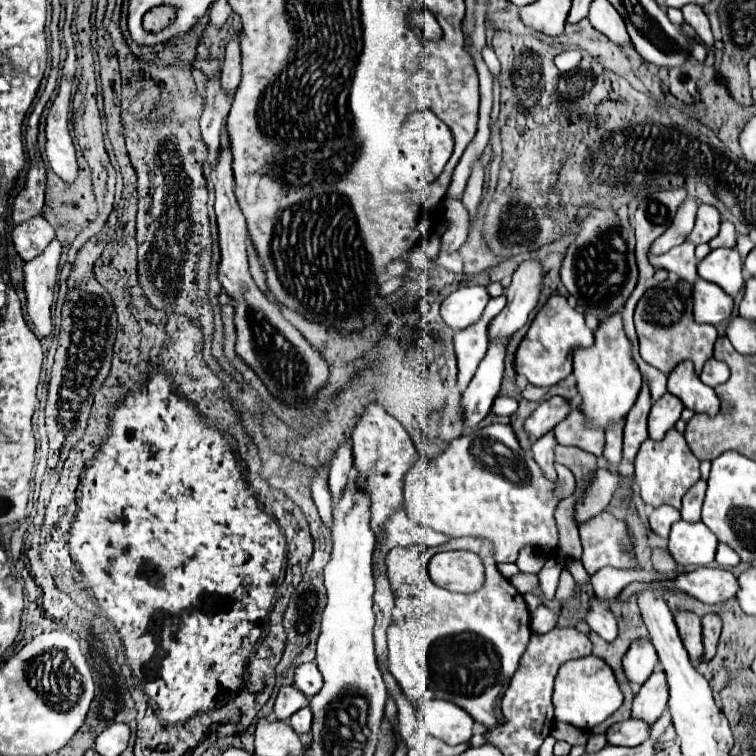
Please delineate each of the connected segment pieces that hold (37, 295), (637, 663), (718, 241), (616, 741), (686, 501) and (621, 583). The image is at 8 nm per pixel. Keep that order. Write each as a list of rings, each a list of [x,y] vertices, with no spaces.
[[[55,238],[39,256],[25,262],[23,266],[27,314],[39,336],[49,336],[53,332],[51,306],[55,304],[59,256],[61,256],[61,244]]]
[[[637,638],[631,642],[629,652],[623,658],[623,670],[633,686],[641,686],[653,672],[655,664],[659,662],[657,652],[649,638]]]
[[[727,220],[721,222],[721,230],[719,234],[709,242],[709,246],[715,250],[715,248],[733,248],[737,244],[737,232],[735,232],[735,226]]]
[[[629,718],[625,722],[617,722],[607,730],[607,742],[613,746],[639,746],[649,738],[653,724]]]
[[[699,480],[693,484],[687,494],[683,496],[683,506],[681,506],[681,518],[685,522],[697,522],[701,520],[701,506],[703,506],[703,496],[705,496],[707,482]]]
[[[601,568],[601,570],[597,570],[597,572],[591,576],[593,594],[595,594],[599,600],[609,602],[611,598],[617,598],[619,592],[621,592],[627,584],[631,584],[631,582],[635,582],[635,580],[641,580],[637,572],[639,572],[639,570],[633,570],[633,572],[625,570],[625,572],[621,572],[621,570],[617,570],[617,568]]]

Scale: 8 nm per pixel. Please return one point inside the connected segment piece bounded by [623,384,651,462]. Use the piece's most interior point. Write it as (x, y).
(636, 426)

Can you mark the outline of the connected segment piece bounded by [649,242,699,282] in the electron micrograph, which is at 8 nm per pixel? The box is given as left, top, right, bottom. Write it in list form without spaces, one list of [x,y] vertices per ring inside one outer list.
[[[679,244],[677,248],[671,248],[669,254],[663,254],[663,256],[649,256],[649,262],[655,266],[655,268],[665,268],[673,274],[677,274],[681,280],[689,280],[693,282],[697,278],[697,264],[699,260],[695,258],[695,246],[693,244]]]

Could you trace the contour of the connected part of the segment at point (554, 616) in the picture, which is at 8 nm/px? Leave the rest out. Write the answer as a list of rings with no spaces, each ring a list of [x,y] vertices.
[[[537,606],[537,610],[533,610],[531,614],[531,630],[537,632],[537,634],[545,634],[549,630],[553,630],[559,622],[561,614],[553,608],[547,608],[547,606]]]

